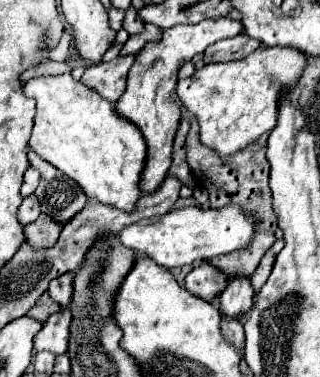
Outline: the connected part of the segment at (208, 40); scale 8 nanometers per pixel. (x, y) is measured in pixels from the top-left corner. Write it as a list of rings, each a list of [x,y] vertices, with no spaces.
[[[222,17],[222,19],[206,19],[198,25],[178,25],[172,29],[166,29],[162,35],[162,41],[148,43],[138,55],[136,61],[128,73],[128,85],[122,97],[116,101],[114,109],[120,117],[134,123],[144,141],[146,141],[146,165],[140,175],[140,189],[144,193],[154,193],[162,181],[168,175],[170,163],[172,163],[172,141],[178,131],[182,109],[170,99],[170,93],[176,89],[178,81],[178,69],[192,61],[194,55],[200,55],[206,51],[206,47],[214,45],[220,39],[236,37],[244,31],[244,25],[240,19]]]

